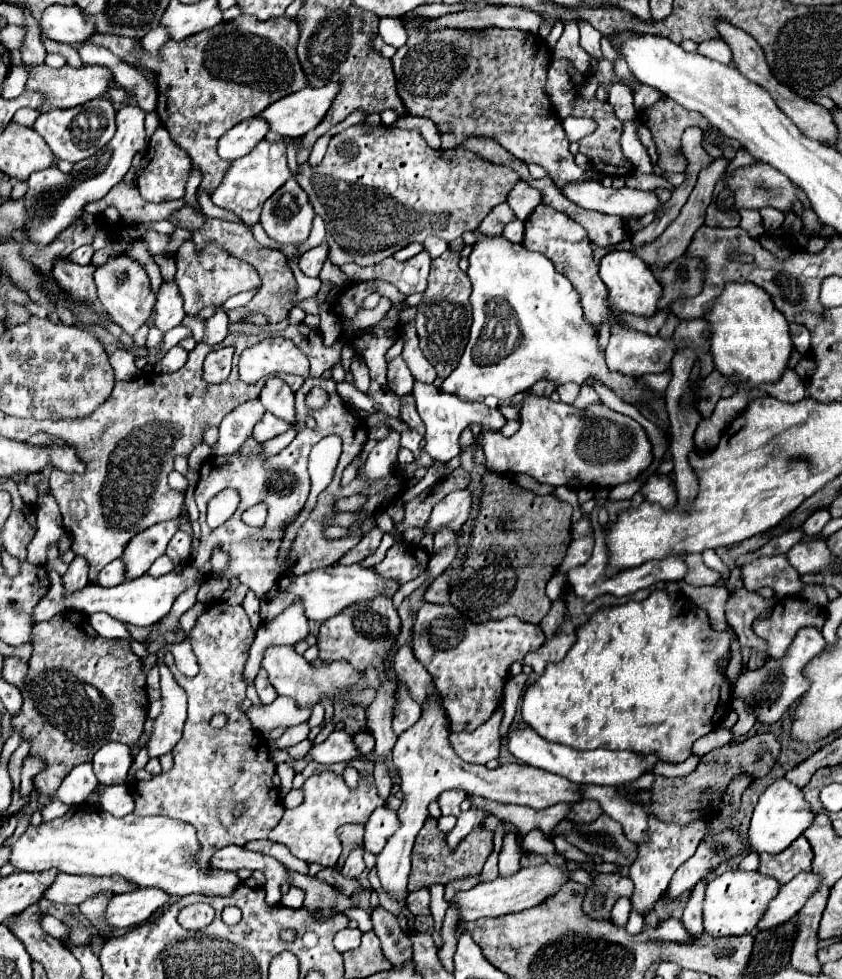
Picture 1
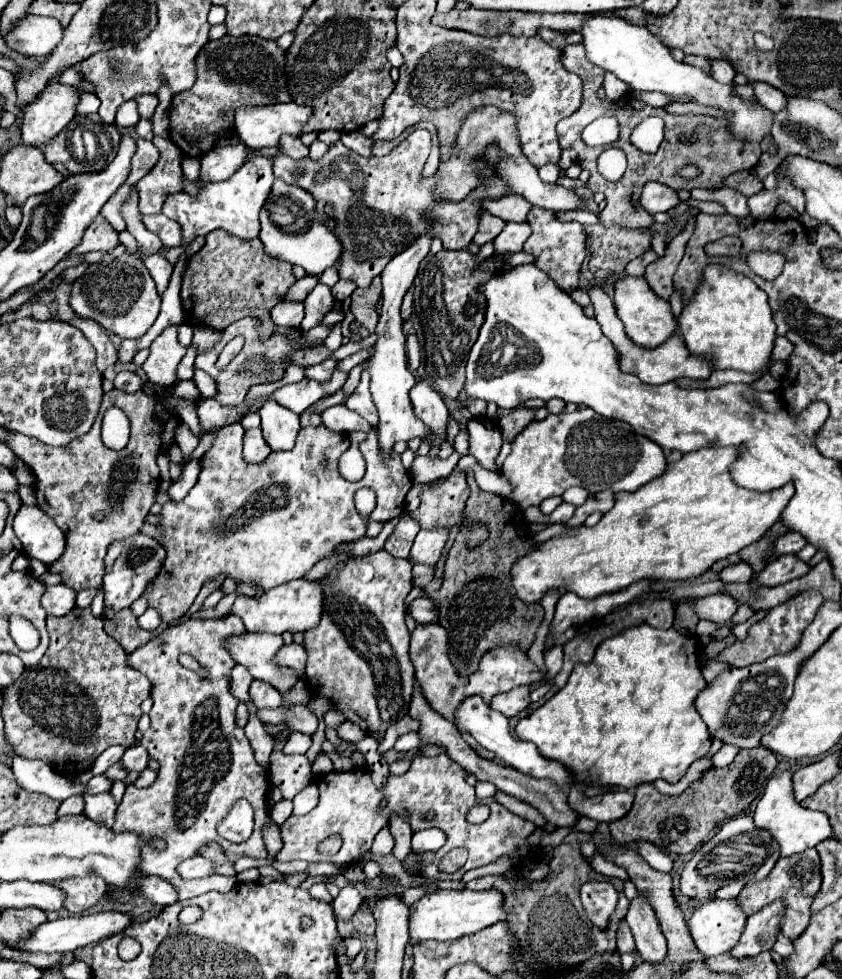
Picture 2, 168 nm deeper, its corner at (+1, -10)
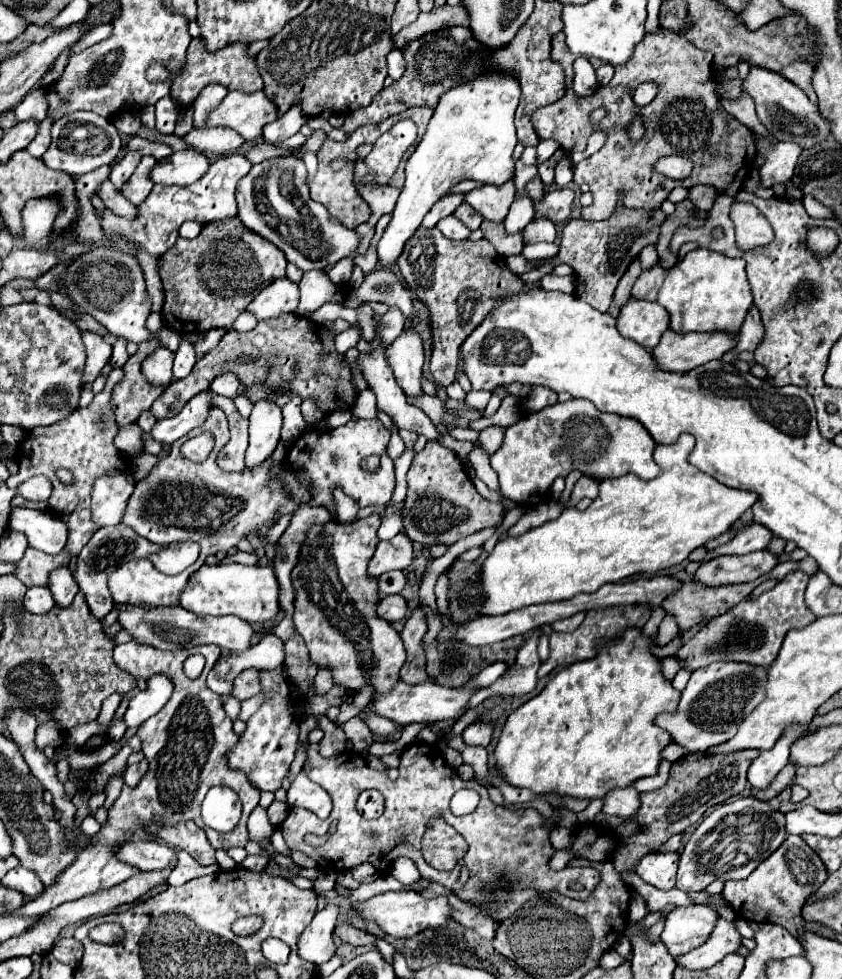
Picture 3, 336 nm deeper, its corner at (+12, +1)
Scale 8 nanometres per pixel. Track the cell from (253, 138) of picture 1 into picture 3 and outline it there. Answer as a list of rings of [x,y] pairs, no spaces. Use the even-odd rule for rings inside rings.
[[[183,149],[175,151],[167,161],[159,161],[151,171],[151,179],[163,185],[191,185],[207,173],[209,165],[211,161],[205,153]]]

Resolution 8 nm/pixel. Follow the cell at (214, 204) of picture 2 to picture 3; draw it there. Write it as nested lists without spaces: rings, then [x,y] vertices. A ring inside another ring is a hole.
[[[233,153],[217,159],[211,163],[209,171],[205,177],[201,177],[193,185],[155,185],[153,191],[149,193],[147,201],[139,205],[141,217],[137,221],[125,221],[117,215],[113,215],[109,209],[99,213],[101,225],[107,235],[123,235],[127,239],[137,241],[143,245],[153,257],[161,257],[169,247],[173,247],[175,239],[179,237],[179,227],[183,221],[197,221],[197,223],[211,223],[211,221],[221,221],[221,219],[233,219],[239,215],[239,207],[235,201],[235,191],[239,181],[251,171],[251,163],[245,155]]]

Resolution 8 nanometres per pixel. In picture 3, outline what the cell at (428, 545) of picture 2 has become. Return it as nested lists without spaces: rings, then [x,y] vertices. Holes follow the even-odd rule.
[[[401,531],[391,541],[381,541],[369,561],[369,575],[379,577],[393,569],[407,569],[413,563],[413,541]]]

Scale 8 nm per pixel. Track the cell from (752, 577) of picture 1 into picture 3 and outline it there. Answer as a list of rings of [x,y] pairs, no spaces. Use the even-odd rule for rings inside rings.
[[[578,612],[570,618],[556,621],[552,629],[556,632],[573,632],[585,619],[586,612]]]

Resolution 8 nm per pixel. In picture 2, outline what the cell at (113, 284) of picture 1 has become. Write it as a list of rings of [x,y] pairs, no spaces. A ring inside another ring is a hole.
[[[108,254],[98,264],[90,264],[86,268],[86,272],[72,282],[68,302],[70,302],[70,308],[74,310],[74,314],[78,314],[82,318],[96,320],[102,328],[118,334],[120,338],[140,338],[140,336],[144,336],[144,332],[154,324],[154,320],[160,312],[160,294],[156,292],[156,284],[152,280],[148,268],[144,266],[144,262],[140,258],[130,256],[130,254],[122,254],[118,258]]]

